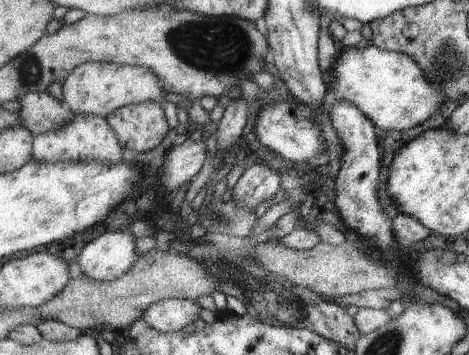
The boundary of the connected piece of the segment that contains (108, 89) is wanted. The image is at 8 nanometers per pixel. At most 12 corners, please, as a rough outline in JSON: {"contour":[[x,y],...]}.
{"contour":[[85,62],[62,81],[74,114],[106,119],[127,104],[161,103],[150,70]]}

